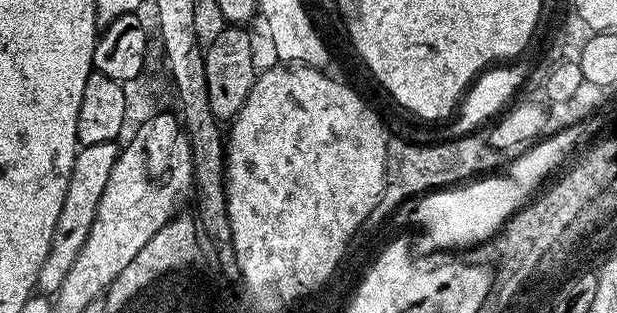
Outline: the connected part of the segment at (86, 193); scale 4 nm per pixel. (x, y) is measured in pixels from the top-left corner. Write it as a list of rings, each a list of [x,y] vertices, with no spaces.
[[[112,141],[88,147],[80,146],[75,152],[69,189],[65,193],[65,205],[61,205],[51,248],[45,257],[45,265],[41,265],[39,270],[37,287],[42,294],[48,297],[54,296],[55,292],[61,289],[73,261],[77,261],[77,253],[81,253],[81,245],[85,245],[85,237],[89,237],[93,217],[97,217],[97,205],[101,205],[101,193],[105,193],[105,185],[109,185],[109,173],[113,173],[113,165],[120,150],[119,143]]]

